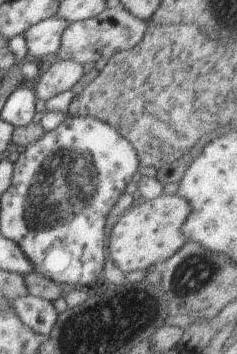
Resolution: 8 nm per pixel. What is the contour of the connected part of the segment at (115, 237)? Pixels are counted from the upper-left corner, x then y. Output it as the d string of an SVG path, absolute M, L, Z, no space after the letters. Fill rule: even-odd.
M162 193L154 200L137 200L112 227L108 237L108 257L124 274L130 271L149 271L155 265L161 266L187 242L182 233L182 225L190 217L190 213L190 203L177 193Z

